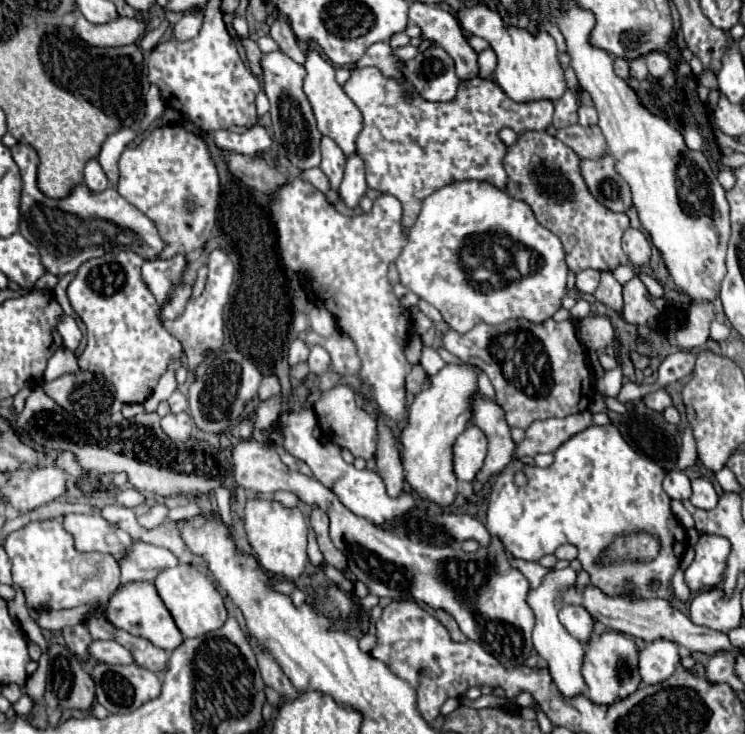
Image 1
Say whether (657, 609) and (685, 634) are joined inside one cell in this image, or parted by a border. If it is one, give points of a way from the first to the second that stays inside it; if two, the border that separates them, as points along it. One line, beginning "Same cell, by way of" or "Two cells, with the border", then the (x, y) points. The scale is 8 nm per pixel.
Same cell, by way of (663, 609), (682, 634)

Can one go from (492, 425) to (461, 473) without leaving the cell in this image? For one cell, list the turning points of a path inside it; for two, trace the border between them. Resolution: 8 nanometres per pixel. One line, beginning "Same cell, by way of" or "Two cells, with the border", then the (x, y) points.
Two cells, with the border (469, 485), (474, 481), (476, 474), (482, 469), (487, 456), (487, 436), (481, 428), (476, 426), (476, 423), (473, 423)

